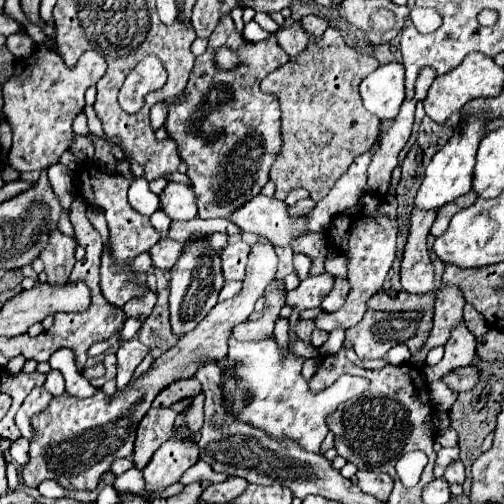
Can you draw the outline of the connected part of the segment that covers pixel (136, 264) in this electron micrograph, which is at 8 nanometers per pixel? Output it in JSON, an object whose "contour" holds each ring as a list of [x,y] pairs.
{"contour":[[[149,252],[139,254],[139,256],[131,262],[131,266],[135,268],[135,272],[147,272],[147,270],[153,266],[153,262],[151,262],[151,254],[149,254]]]}

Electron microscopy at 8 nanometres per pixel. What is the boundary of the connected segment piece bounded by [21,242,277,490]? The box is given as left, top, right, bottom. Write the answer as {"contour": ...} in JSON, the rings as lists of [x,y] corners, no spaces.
{"contour":[[[267,242],[253,244],[247,260],[247,274],[243,278],[243,290],[235,298],[219,302],[191,332],[187,332],[187,336],[157,358],[141,378],[127,384],[123,390],[117,390],[113,398],[107,398],[101,390],[91,398],[75,398],[69,394],[53,398],[49,408],[31,420],[37,436],[31,442],[29,464],[21,474],[23,482],[35,488],[43,480],[55,480],[67,490],[95,490],[101,474],[111,468],[115,458],[129,458],[133,454],[137,424],[149,412],[153,398],[171,382],[195,376],[201,364],[221,362],[227,356],[231,328],[247,320],[257,298],[263,296],[265,288],[275,278],[275,270],[275,248]]]}

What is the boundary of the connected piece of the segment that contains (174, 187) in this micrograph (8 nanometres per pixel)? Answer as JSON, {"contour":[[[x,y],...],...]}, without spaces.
{"contour":[[[169,182],[163,188],[163,192],[159,194],[159,204],[171,220],[191,220],[197,216],[193,190],[179,182]]]}

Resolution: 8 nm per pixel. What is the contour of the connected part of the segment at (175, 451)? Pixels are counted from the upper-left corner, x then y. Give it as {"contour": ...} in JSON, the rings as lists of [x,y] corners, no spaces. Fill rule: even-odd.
{"contour":[[[171,438],[155,454],[153,460],[143,468],[145,490],[159,492],[167,486],[179,482],[183,472],[191,468],[199,458],[199,448],[195,442]]]}

